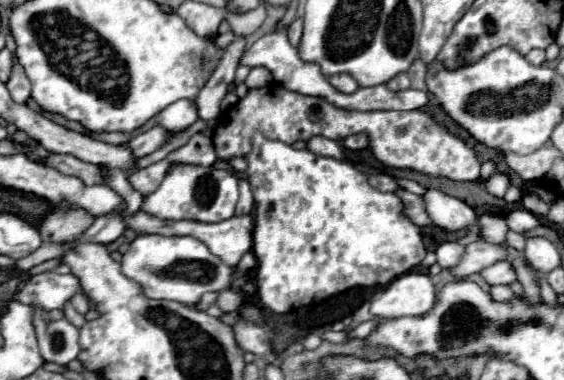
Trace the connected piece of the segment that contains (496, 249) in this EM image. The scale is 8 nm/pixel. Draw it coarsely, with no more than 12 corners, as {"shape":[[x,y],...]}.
{"shape":[[477,240],[451,270],[457,278],[507,260],[507,244]]}

